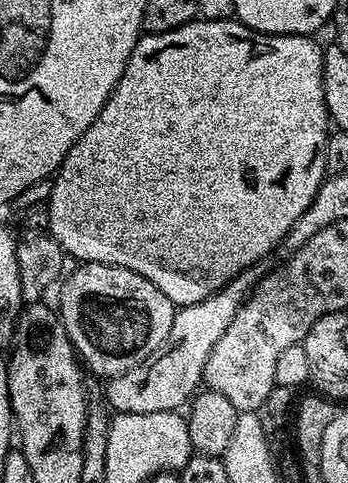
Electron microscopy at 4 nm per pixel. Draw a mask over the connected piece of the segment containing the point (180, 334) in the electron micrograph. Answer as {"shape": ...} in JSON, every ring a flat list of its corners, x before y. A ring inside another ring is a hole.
{"shape":[[259,265,251,266,236,278,231,278,222,289,206,296,206,300,179,307,174,316,174,324,170,328,170,336,166,336,166,340,156,351,125,374,107,379,107,405,110,408,112,406,111,409,115,413,121,414,181,409,201,389,206,360,210,360,210,352,214,344,218,344,218,336,226,332,230,320,234,320,238,308,260,281,260,269]]}

